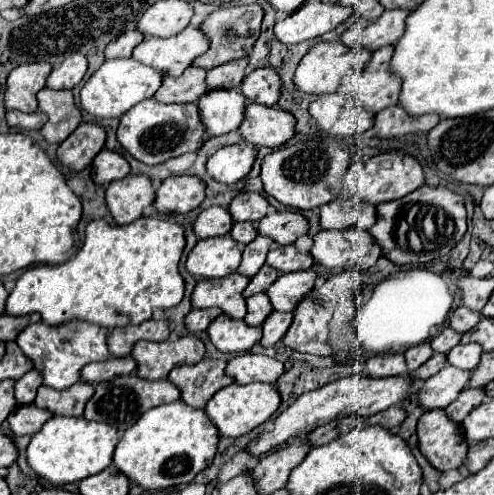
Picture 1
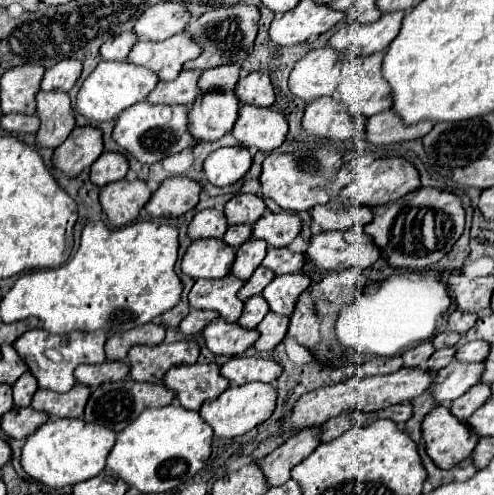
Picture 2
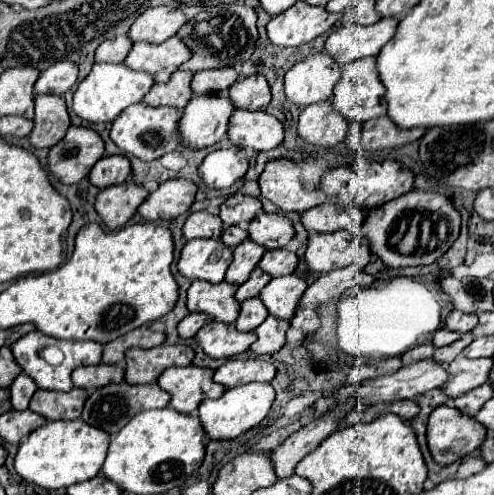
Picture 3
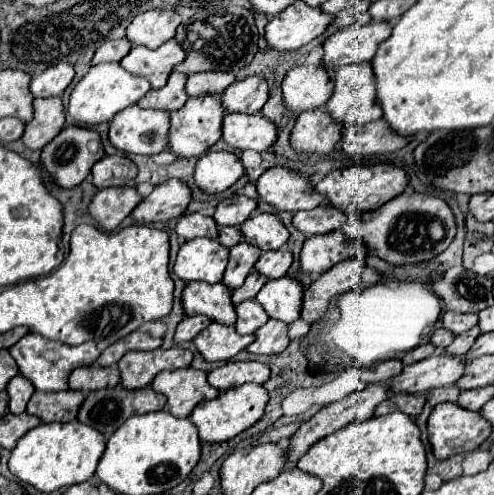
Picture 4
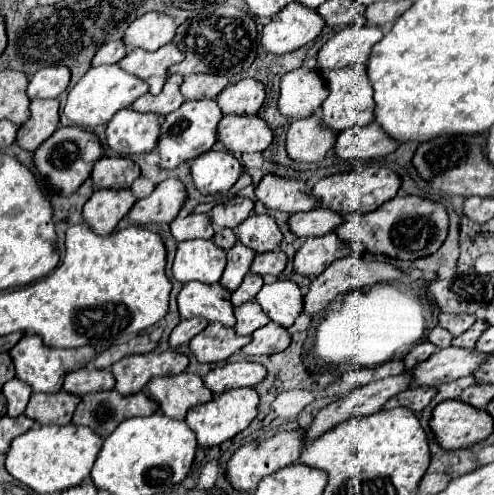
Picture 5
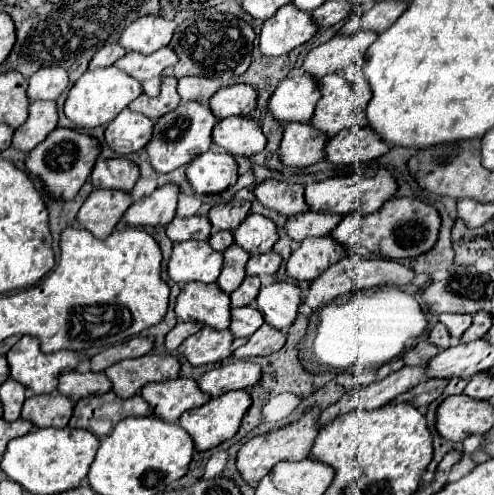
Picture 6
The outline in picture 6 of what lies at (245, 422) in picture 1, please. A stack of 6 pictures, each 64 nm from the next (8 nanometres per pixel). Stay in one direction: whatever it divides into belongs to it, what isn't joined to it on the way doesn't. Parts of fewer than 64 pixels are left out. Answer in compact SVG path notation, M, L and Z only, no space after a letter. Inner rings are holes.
M244 390L226 392L200 408L184 412L178 424L190 434L196 450L204 452L238 432L240 420L246 414L250 402L252 400Z

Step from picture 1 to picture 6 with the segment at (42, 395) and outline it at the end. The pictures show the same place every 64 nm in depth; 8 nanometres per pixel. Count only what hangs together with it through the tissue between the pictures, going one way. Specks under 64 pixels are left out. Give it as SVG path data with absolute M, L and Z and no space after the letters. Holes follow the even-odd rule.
M62 394L30 396L22 406L22 420L32 422L36 428L64 428L72 416L74 402Z

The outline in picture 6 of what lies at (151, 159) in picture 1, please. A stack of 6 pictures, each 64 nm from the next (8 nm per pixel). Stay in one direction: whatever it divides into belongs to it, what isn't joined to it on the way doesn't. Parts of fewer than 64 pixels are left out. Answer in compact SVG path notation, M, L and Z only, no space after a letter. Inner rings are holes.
M124 108L106 128L106 144L120 156L138 152L148 144L148 132L152 132L154 120L134 114Z

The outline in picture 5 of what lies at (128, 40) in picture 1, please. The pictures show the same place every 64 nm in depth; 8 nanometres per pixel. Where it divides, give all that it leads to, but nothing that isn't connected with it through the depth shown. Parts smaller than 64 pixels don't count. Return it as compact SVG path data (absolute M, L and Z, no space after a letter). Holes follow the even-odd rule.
M116 40L116 42L108 42L104 44L94 60L92 60L92 66L102 66L102 64L116 64L118 60L122 60L126 56L126 46L122 40Z

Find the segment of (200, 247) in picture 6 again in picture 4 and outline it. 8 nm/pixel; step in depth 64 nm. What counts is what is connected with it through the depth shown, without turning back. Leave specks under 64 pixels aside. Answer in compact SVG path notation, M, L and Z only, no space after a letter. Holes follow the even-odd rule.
M194 238L180 246L174 274L184 282L221 282L228 262L228 250L212 238Z

